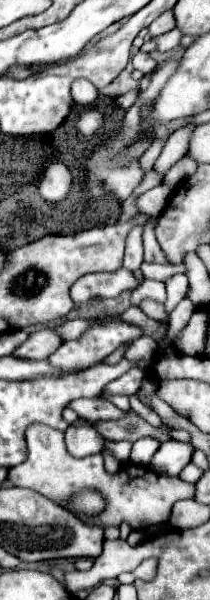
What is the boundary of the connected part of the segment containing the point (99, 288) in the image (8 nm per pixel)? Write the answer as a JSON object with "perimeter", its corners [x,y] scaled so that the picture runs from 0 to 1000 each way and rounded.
{"perimeter":[[[562,448],[543,455],[438,455],[390,465],[371,465],[343,475],[333,495],[362,508],[419,505],[419,498],[476,492],[476,495],[562,495],[600,482],[638,482],[657,475],[648,462],[610,448]]]}

